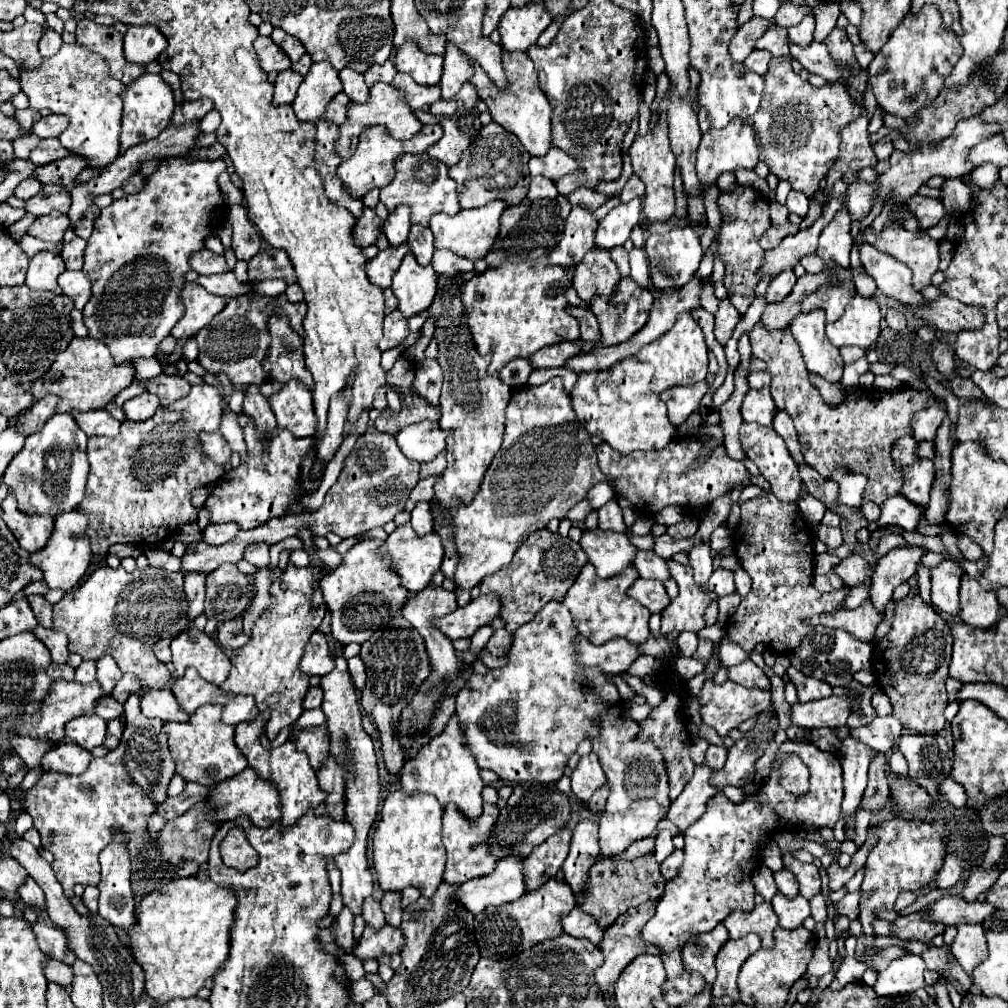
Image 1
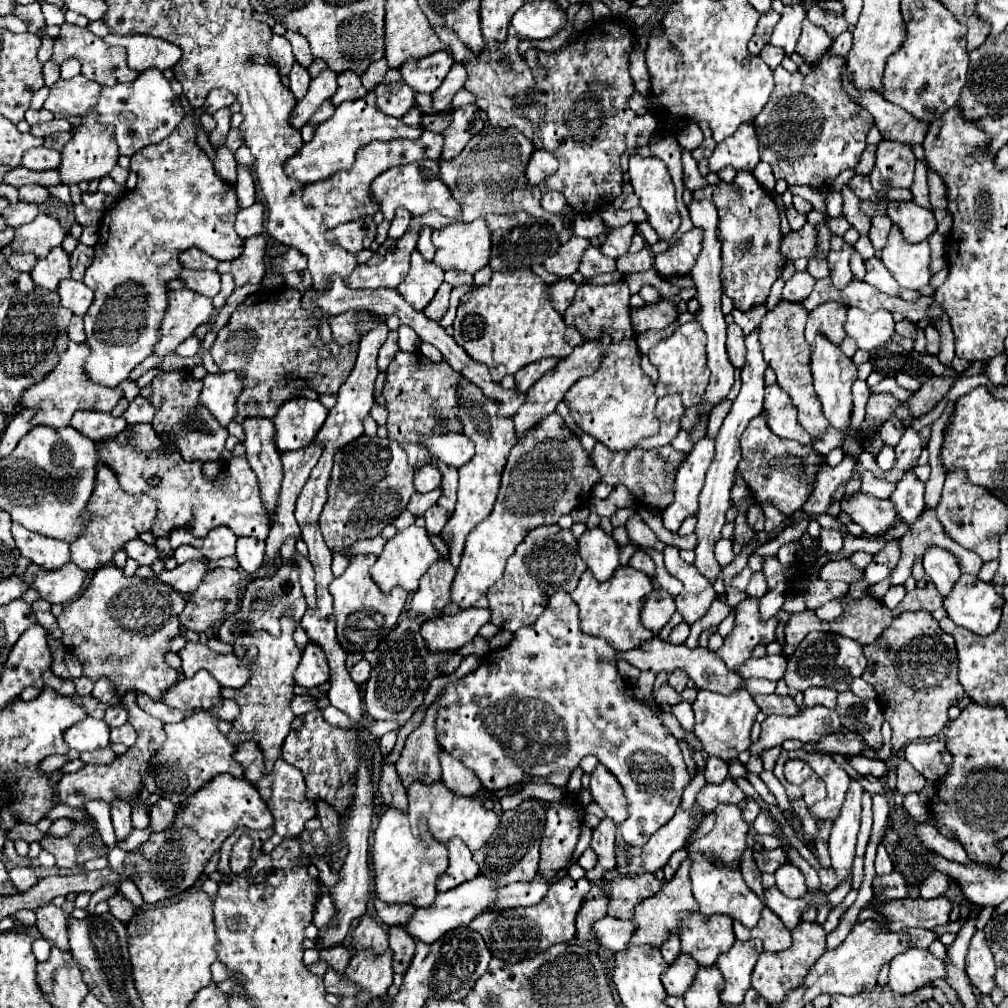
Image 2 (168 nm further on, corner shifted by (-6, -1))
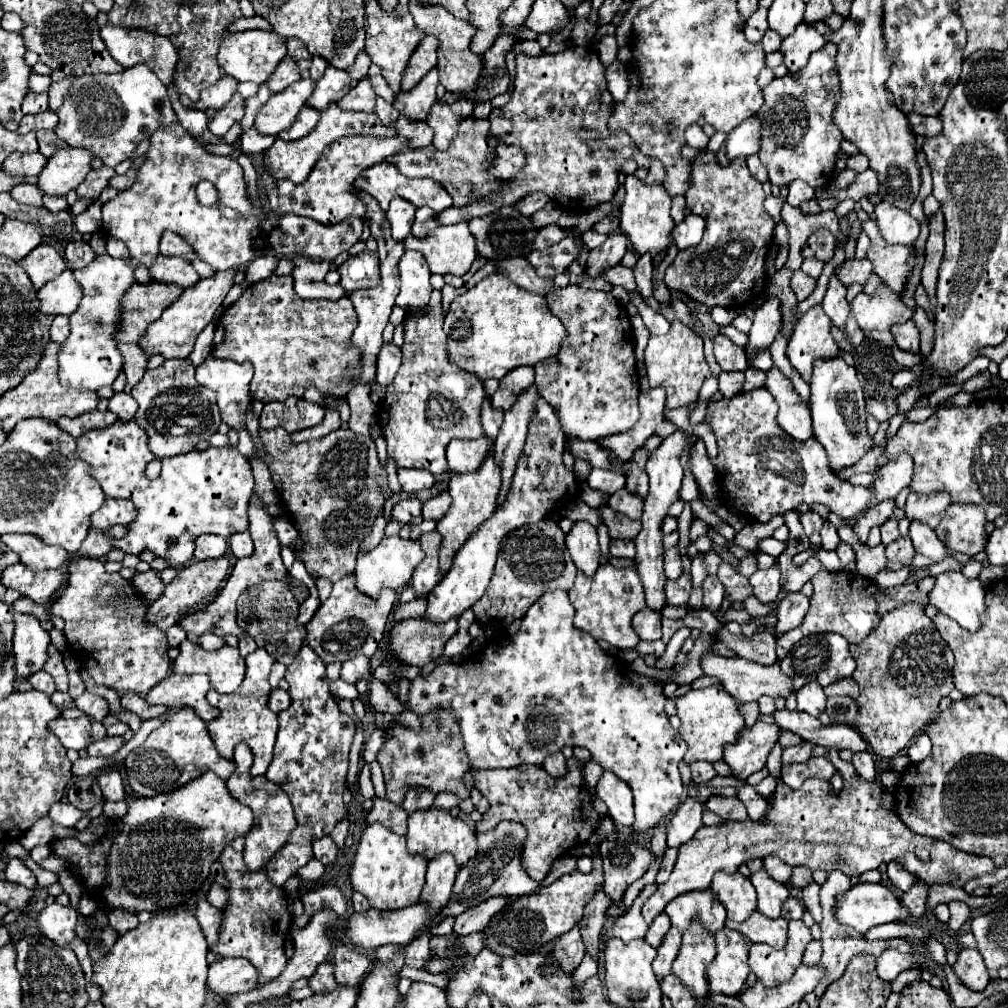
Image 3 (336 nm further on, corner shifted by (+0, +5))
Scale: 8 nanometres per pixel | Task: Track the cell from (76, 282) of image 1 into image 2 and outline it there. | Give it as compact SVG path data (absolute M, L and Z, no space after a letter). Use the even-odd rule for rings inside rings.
M66 278L60 282L58 294L60 294L62 306L70 308L74 314L80 314L80 316L84 316L88 312L90 304L94 300L92 290L82 280L72 280L72 278Z

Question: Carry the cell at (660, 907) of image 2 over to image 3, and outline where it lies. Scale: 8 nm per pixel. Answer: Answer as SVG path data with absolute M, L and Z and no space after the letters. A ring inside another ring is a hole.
M858 778L856 784L844 784L840 794L834 794L830 782L826 780L808 780L798 790L778 782L766 820L754 822L746 818L744 822L726 820L718 826L702 826L690 842L680 846L678 862L670 874L670 880L660 884L642 906L646 922L650 924L672 898L708 888L716 872L722 870L732 874L746 860L766 858L770 854L778 856L790 866L806 866L810 870L824 872L842 870L848 876L876 870L882 862L900 862L908 872L916 874L926 884L950 886L964 886L970 878L996 870L988 858L964 854L944 840L920 836L908 830L908 826L904 826L892 810L880 808L880 794L880 782L866 782L862 778ZM916 848L926 848L930 852L930 862L920 862L914 856Z

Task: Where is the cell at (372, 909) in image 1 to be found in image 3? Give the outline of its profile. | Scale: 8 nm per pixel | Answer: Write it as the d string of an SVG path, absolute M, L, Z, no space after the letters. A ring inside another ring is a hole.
M336 946L334 952L334 976L340 986L358 986L370 968L370 960L364 952L352 946Z

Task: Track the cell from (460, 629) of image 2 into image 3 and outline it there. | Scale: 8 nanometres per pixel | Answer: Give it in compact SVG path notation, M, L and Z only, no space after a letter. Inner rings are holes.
M424 618L396 622L390 630L386 656L408 666L424 666L442 654L444 644L456 632L456 622L456 618L444 624L432 624Z

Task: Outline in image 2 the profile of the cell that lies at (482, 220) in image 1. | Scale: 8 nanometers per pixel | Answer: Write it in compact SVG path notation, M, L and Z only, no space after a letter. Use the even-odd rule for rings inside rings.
M484 218L472 224L456 222L432 232L432 242L436 248L434 264L440 268L456 268L464 272L478 272L490 260L492 232Z

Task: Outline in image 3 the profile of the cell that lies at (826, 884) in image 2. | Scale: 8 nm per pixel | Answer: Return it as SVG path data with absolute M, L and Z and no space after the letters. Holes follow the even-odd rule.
M796 866L794 870L792 870L792 876L790 876L790 886L794 886L794 888L804 888L804 886L808 886L808 884L812 884L812 872L808 870L808 868L804 868L804 866Z

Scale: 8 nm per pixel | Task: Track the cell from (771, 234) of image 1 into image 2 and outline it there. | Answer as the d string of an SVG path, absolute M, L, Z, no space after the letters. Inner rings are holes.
M804 224L800 230L788 232L782 242L780 250L788 260L798 260L798 258L810 258L814 254L816 246L816 230L812 224Z

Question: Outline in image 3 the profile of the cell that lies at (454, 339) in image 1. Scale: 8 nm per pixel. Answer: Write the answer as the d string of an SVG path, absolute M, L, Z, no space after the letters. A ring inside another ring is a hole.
M492 454L486 458L484 466L476 474L462 474L450 480L448 494L452 496L452 506L444 518L438 520L438 532L442 534L442 546L440 546L440 570L446 574L452 566L452 560L456 552L464 546L464 542L482 526L484 520L488 520L496 508L496 498L500 490L500 468L496 466Z

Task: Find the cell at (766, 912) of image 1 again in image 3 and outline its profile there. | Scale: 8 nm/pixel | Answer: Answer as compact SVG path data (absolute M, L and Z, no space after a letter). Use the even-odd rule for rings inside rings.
M758 910L746 918L742 924L740 922L732 922L726 920L726 926L732 930L742 932L744 936L748 936L752 942L762 942L762 944L770 944L772 948L780 950L786 946L786 926L788 920L784 918L764 918Z

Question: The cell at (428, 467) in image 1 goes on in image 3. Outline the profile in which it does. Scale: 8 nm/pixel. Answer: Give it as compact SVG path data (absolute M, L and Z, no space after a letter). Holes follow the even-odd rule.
M398 468L398 480L404 492L424 490L434 484L432 474L428 474L426 470L416 470L416 468Z

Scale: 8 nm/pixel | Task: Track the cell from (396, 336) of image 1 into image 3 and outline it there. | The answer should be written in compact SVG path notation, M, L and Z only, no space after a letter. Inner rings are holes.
M384 344L376 362L376 382L388 386L402 364L402 352L394 344Z

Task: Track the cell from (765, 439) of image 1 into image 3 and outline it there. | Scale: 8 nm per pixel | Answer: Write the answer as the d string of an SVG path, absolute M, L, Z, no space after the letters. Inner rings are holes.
M766 388L742 392L734 398L722 398L708 402L710 424L716 442L718 456L712 458L716 468L716 484L720 502L740 512L748 520L768 522L780 512L788 512L798 504L824 504L830 512L842 520L860 516L872 502L872 490L852 486L846 480L836 478L828 470L828 458L824 446L814 438L800 442L784 434L776 422L778 404Z

